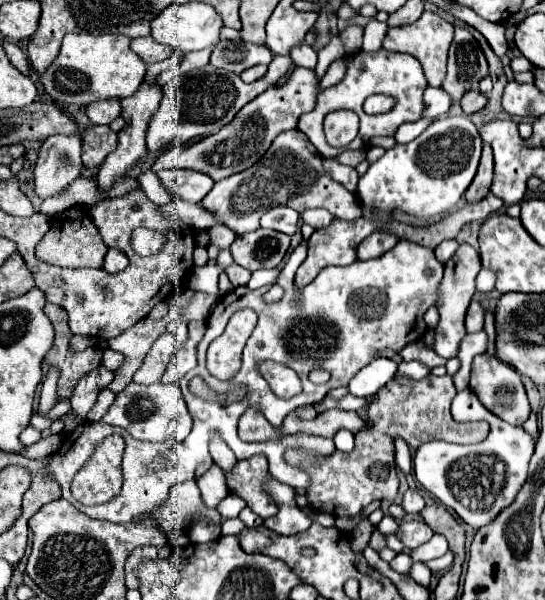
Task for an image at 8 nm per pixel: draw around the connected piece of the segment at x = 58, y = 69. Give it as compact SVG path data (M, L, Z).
M65 35L57 59L39 75L45 93L59 103L89 105L99 99L123 99L133 95L145 77L145 65L133 51L129 51L131 39L125 35Z

